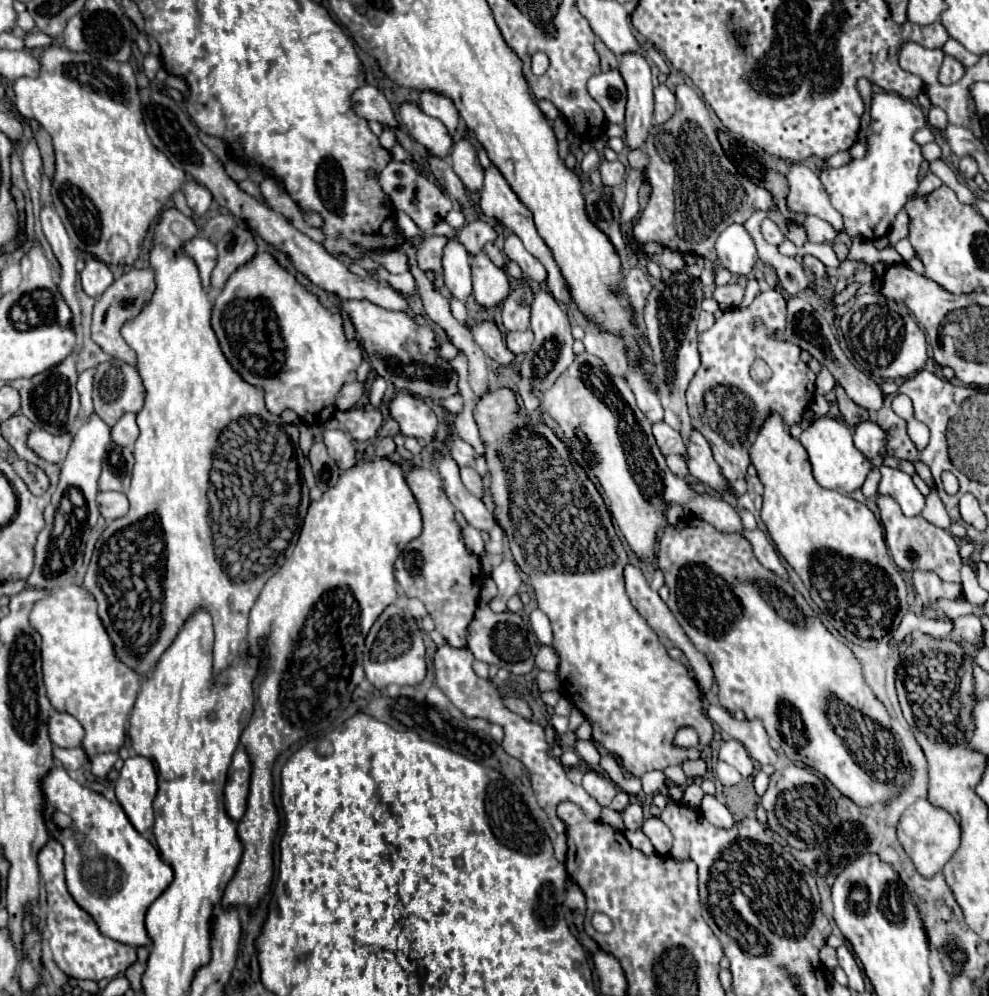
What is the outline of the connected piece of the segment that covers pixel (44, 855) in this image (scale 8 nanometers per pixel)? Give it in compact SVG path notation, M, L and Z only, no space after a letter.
M50 840L38 856L40 874L46 886L46 938L60 970L72 978L94 980L114 978L136 962L136 948L104 938L94 920L72 900L64 882L64 850L56 840Z

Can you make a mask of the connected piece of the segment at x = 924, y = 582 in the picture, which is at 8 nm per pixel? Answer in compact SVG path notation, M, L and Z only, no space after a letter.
M914 572L914 588L924 606L934 606L938 598L958 600L962 596L962 586L948 584L940 580L934 572Z

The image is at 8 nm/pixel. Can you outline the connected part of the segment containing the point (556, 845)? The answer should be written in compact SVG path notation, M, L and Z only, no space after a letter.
M560 834L553 843L554 855L557 860L564 862L567 854L566 835Z

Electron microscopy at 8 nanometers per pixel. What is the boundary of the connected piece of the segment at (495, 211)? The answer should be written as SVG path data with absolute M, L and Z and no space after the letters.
M490 166L490 168L484 170L484 188L482 188L482 192L480 192L480 208L482 208L484 216L498 220L500 224L504 224L508 230L512 230L512 232L522 240L524 248L528 248L528 252L532 252L532 256L536 256L536 258L544 264L544 268L548 270L548 280L546 280L546 284L548 284L548 290L552 292L552 296L554 296L558 302L562 302L562 304L574 308L572 298L568 296L568 286L564 284L564 278L560 276L560 268L556 268L556 262L552 260L552 252L548 252L548 246L544 244L544 240L542 240L542 238L538 236L538 232L536 232L534 220L532 220L532 212L528 212L528 208L524 208L524 204L520 204L518 196L512 192L512 188L510 188L508 182L504 180L504 176L502 176L502 174L498 172L498 168L494 168L494 166Z

